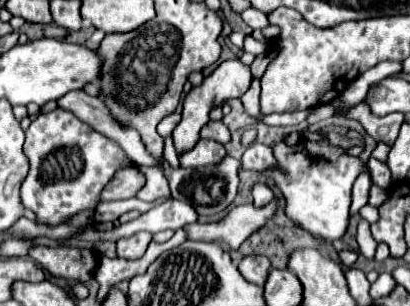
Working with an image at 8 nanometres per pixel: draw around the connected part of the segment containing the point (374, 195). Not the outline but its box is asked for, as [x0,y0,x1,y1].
[368,184,388,207]

